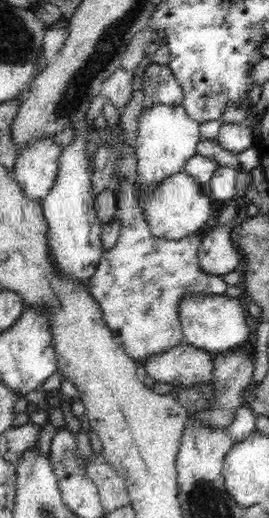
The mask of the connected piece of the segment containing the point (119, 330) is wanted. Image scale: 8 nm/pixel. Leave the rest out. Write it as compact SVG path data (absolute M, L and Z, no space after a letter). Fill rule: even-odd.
M143 87L132 91L132 98L126 104L121 114L121 123L124 130L124 143L121 148L121 158L116 165L115 177L120 177L119 188L117 190L117 214L120 219L121 232L116 245L105 251L100 258L96 272L91 276L88 285L90 294L100 305L104 322L112 331L117 343L124 349L124 352L141 364L148 358L164 350L176 348L183 342L183 330L179 321L179 302L182 295L186 293L204 293L204 295L224 295L229 287L223 277L217 278L214 274L206 274L199 265L198 250L201 244L203 232L190 234L187 238L179 240L165 240L156 238L150 233L148 221L144 220L144 213L138 204L135 195L136 168L138 168L138 158L136 157L136 138L138 138L138 128L140 114L144 110Z

